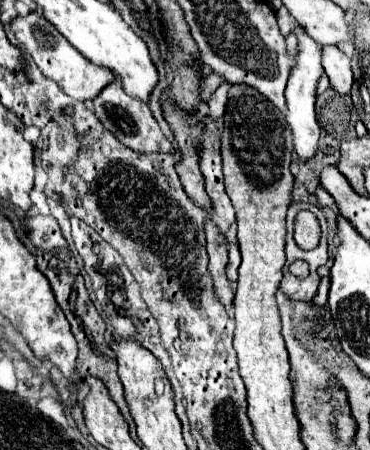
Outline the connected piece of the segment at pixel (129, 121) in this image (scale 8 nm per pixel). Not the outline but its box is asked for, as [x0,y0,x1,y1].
[92,78,172,152]

